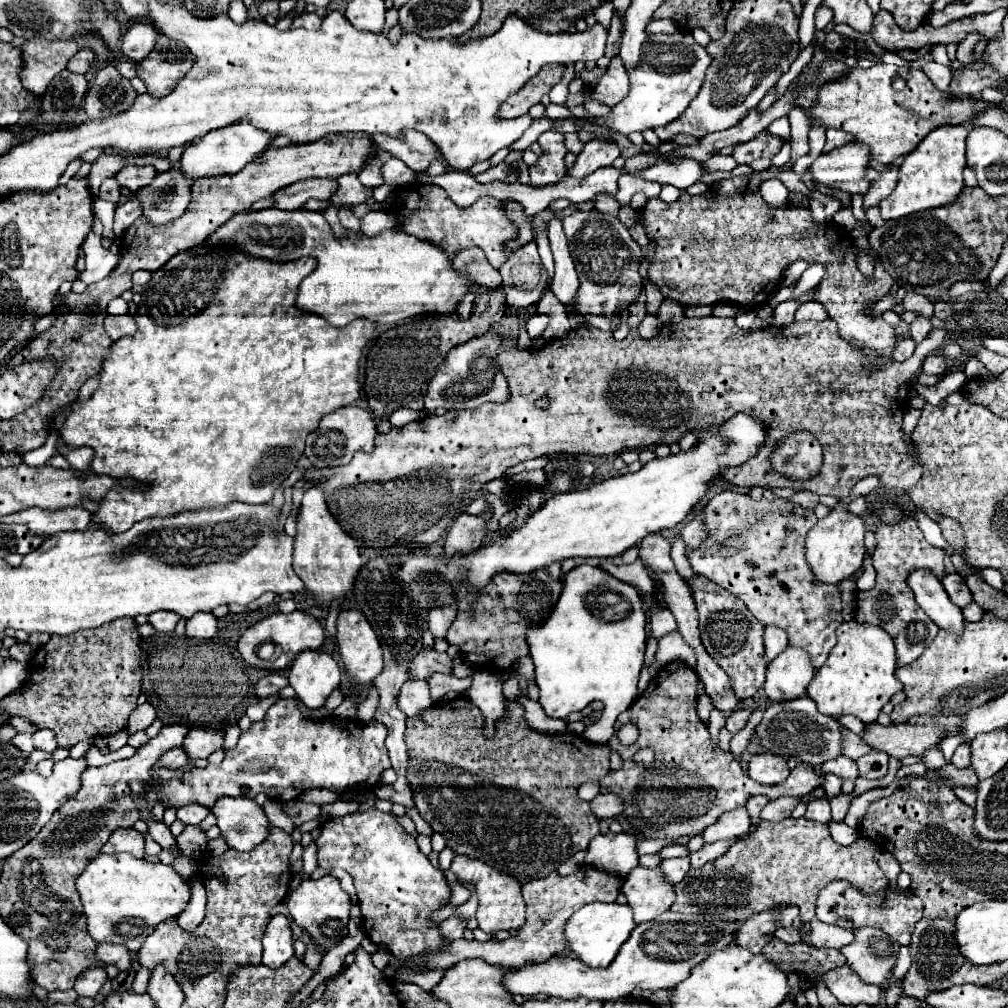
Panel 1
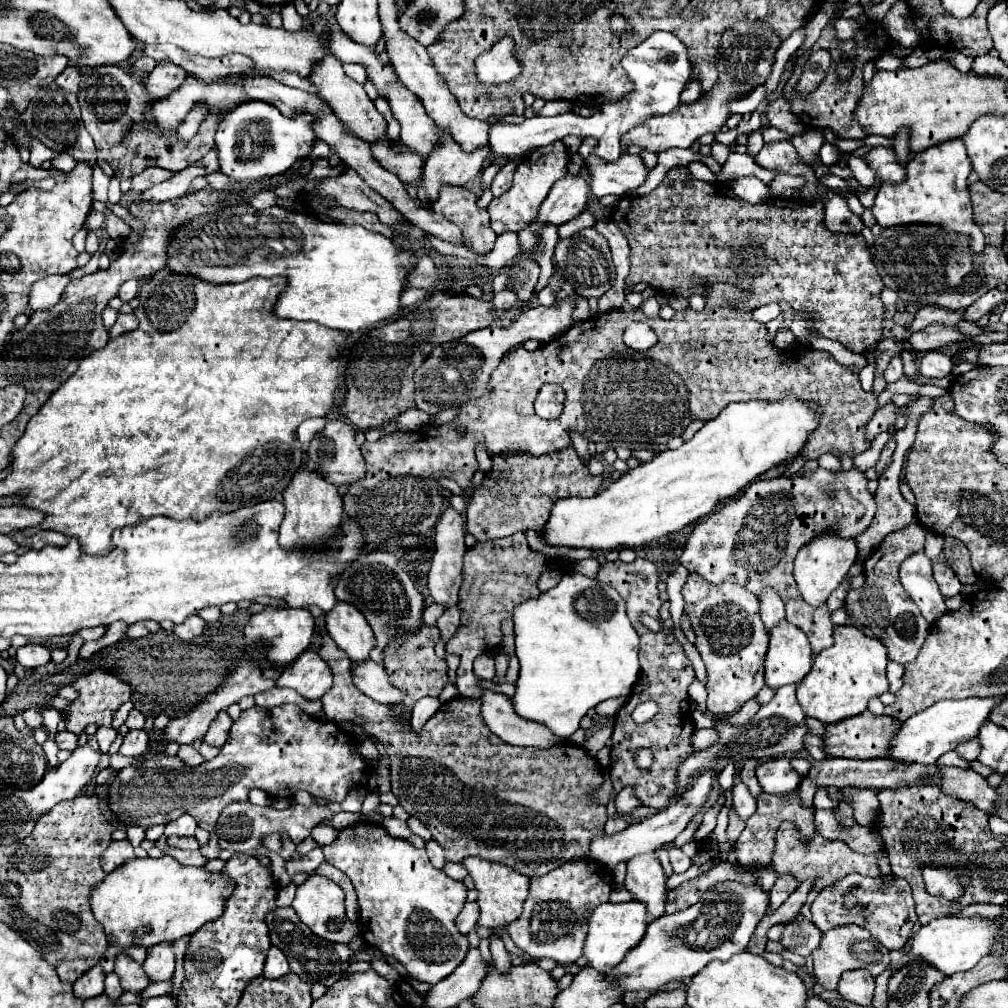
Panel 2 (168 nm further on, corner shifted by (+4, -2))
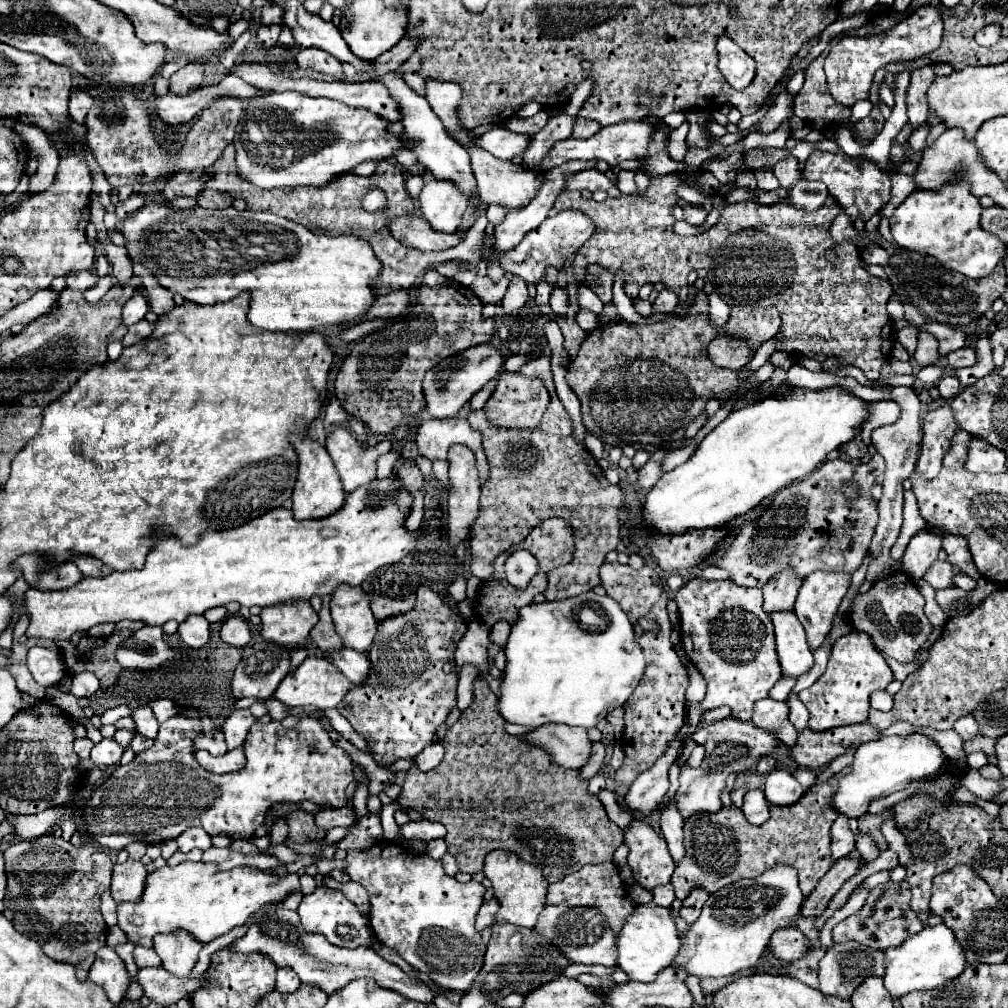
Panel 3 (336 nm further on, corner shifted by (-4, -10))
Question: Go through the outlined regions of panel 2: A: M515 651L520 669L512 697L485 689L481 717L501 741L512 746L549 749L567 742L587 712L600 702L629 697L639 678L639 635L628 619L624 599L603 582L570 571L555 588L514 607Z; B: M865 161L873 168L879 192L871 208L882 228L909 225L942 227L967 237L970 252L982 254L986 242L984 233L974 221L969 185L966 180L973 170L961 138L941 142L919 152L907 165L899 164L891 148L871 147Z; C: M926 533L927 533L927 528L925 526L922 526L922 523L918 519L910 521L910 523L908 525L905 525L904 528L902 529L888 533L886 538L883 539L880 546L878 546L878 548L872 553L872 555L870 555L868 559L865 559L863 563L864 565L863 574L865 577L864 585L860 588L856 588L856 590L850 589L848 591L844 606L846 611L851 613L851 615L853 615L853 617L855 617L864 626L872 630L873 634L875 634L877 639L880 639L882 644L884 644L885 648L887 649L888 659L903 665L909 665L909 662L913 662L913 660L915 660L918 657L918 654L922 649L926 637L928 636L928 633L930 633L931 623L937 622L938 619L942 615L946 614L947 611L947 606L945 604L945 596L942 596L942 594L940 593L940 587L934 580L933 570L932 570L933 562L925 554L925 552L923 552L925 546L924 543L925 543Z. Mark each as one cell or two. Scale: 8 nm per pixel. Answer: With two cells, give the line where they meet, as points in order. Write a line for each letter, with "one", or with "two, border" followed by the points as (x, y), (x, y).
A: two, border (511, 697), (512, 707), (520, 716), (525, 719), (539, 721), (556, 735), (566, 739)
B: two, border (905, 165), (906, 175), (901, 181), (884, 181), (879, 185)
C: two, border (922, 551), (910, 553), (901, 562), (898, 577), (919, 612), (931, 622)

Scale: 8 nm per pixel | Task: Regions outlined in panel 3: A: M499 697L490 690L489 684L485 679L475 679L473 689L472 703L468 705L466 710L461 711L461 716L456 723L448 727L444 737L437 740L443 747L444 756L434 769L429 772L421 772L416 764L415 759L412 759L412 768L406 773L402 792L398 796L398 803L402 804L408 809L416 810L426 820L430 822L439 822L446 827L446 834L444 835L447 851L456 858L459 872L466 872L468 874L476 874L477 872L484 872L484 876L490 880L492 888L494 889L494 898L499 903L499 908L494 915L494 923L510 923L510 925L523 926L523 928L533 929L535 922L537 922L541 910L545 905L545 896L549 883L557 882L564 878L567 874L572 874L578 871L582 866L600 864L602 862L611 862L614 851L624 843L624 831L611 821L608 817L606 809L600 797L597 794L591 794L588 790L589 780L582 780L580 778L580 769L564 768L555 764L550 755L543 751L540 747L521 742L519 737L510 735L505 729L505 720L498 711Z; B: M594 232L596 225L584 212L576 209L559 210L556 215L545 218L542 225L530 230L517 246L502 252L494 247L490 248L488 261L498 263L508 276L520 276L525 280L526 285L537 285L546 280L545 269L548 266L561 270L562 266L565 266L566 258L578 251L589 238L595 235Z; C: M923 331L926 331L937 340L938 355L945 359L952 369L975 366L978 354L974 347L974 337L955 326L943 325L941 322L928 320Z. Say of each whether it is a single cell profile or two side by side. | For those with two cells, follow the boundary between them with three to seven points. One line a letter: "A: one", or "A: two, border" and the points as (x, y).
A: two, border (483, 871), (484, 858), (494, 849), (502, 849), (534, 865), (548, 883)
B: one
C: two, border (973, 344), (967, 344), (952, 351), (945, 359)

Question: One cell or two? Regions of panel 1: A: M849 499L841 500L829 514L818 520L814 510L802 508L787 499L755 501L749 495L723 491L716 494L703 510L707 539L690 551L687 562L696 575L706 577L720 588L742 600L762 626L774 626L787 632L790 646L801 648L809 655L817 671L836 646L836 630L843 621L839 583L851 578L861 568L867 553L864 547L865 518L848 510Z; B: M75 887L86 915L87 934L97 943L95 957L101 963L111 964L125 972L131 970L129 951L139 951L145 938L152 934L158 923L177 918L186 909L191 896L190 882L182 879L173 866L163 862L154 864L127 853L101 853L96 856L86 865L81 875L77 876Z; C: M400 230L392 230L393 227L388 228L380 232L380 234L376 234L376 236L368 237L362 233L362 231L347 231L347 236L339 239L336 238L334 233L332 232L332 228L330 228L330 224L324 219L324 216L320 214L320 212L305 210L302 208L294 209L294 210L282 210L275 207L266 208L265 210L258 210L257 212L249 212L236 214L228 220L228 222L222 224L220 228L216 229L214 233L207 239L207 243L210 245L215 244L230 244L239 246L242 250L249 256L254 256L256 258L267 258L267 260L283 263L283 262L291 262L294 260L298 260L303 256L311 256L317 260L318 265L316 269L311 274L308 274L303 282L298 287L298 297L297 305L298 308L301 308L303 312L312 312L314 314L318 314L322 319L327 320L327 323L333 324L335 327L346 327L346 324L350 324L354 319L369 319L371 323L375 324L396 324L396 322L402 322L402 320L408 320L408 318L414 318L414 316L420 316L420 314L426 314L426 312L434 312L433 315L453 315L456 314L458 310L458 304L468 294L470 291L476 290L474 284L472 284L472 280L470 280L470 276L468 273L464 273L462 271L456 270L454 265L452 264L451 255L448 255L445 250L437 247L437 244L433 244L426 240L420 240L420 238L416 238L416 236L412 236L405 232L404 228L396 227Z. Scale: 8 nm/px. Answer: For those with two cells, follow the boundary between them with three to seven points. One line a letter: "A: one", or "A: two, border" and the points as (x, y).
A: two, border (818, 520), (805, 535), (804, 553), (806, 563), (813, 574), (822, 582), (836, 585)
B: two, border (97, 943), (120, 943), (128, 951)
C: one

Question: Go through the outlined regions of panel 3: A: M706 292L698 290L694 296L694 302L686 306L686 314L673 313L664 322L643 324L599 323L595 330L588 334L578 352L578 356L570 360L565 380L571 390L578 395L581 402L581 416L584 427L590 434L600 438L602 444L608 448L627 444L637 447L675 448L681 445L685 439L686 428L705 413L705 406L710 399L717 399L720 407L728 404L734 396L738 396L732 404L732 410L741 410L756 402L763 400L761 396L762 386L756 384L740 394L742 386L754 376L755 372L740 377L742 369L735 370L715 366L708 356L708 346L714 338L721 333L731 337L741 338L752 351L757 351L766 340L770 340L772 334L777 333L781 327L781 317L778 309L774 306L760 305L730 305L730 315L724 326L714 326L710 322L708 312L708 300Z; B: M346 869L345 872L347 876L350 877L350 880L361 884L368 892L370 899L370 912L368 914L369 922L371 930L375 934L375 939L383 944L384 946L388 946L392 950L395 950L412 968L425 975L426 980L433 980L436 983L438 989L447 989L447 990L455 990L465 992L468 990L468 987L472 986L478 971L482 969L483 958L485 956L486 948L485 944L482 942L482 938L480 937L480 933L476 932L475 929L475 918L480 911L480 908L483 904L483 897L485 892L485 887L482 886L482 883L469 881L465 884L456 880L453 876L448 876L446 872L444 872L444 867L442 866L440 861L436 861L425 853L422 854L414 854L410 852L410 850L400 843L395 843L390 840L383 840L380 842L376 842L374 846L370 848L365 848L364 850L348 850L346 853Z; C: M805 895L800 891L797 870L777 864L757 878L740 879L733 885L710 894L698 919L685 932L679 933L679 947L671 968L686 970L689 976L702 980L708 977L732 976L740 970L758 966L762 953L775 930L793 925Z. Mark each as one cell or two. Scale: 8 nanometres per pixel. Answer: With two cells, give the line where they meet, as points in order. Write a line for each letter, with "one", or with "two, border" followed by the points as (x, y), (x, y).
A: one
B: one
C: one

